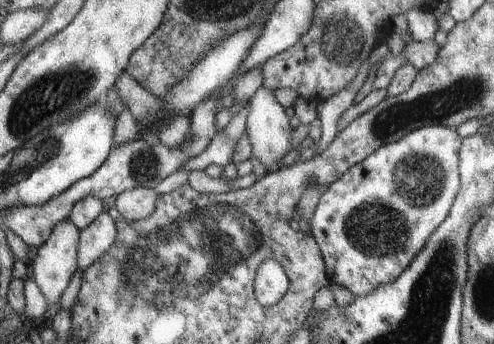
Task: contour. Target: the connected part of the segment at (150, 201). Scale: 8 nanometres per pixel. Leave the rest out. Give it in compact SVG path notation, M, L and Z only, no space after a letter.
M149 188L128 189L115 198L115 208L123 219L139 221L155 211L157 196L155 190Z

